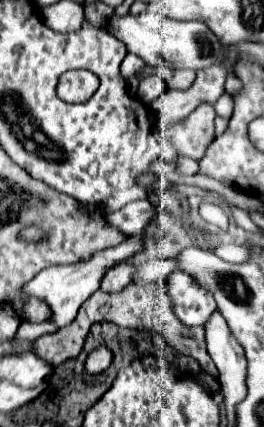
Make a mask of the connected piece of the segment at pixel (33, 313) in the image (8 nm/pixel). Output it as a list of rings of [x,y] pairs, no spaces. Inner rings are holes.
[[[28,300],[24,302],[24,318],[28,322],[44,322],[50,318],[50,310],[40,300]]]

